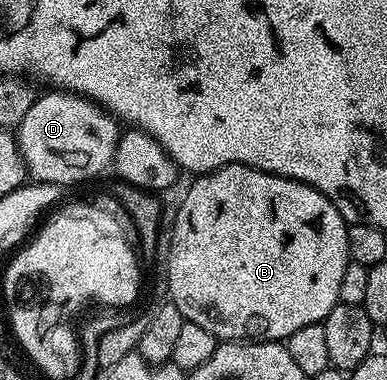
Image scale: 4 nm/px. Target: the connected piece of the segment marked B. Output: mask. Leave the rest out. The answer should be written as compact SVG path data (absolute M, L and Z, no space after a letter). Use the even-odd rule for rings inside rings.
M225 165L213 169L210 173L195 176L186 194L181 194L179 211L176 215L172 231L171 251L164 260L166 266L166 285L170 288L169 300L180 311L186 320L196 323L196 327L204 327L204 331L212 331L212 335L223 341L276 341L285 342L292 331L300 331L300 327L308 327L325 322L327 315L337 305L340 295L340 279L344 279L346 266L350 264L348 251L348 222L340 215L334 203L323 193L316 191L303 181L293 181L287 177L277 177L247 165Z

